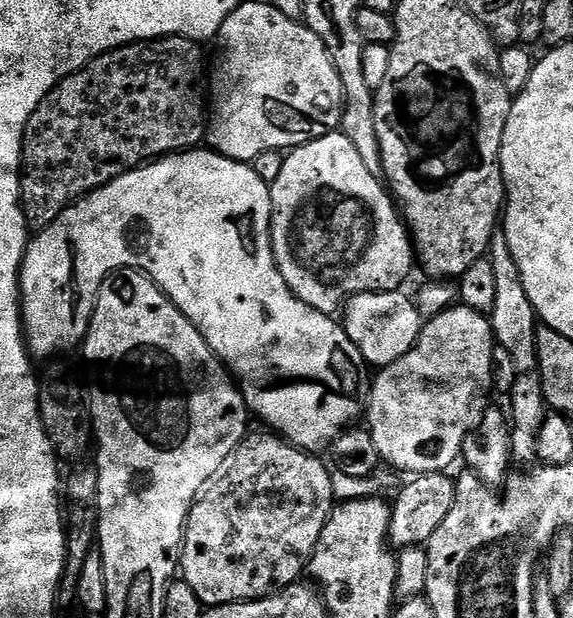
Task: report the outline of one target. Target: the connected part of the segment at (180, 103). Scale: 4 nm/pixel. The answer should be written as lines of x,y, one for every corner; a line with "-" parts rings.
166,35
164,39
151,39
143,43
129,43
126,47
116,47
114,51
108,51
98,59
92,59
82,71
76,71
75,74
59,81
59,85
55,85
51,93
47,93
47,97
39,101
35,113
31,113
27,121
25,136
21,142
21,208
30,232
36,233
51,225
51,221
55,221
55,217
59,217
59,213
66,211
72,203
82,199
84,195
89,195
95,189
107,185
115,177
133,171
137,167
143,167
163,155
200,148
206,142
207,59
205,63
205,55
201,52
201,47
202,44
198,40
186,39
183,35

